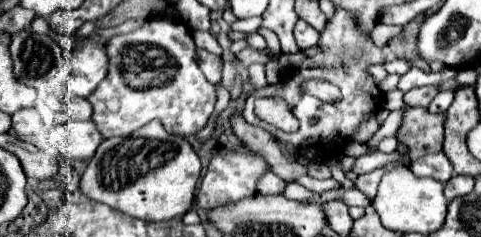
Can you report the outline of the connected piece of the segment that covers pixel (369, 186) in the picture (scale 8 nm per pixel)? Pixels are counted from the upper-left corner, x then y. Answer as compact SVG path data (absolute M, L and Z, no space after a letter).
M397 164L387 166L387 168L381 168L381 170L375 170L375 172L371 172L371 174L357 176L357 178L353 178L353 184L355 184L355 188L357 188L357 190L361 190L369 200L373 200L373 198L375 198L375 194L377 194L377 186L379 186L381 174L385 174L387 170L391 170L391 168L395 168L395 166L397 166Z

